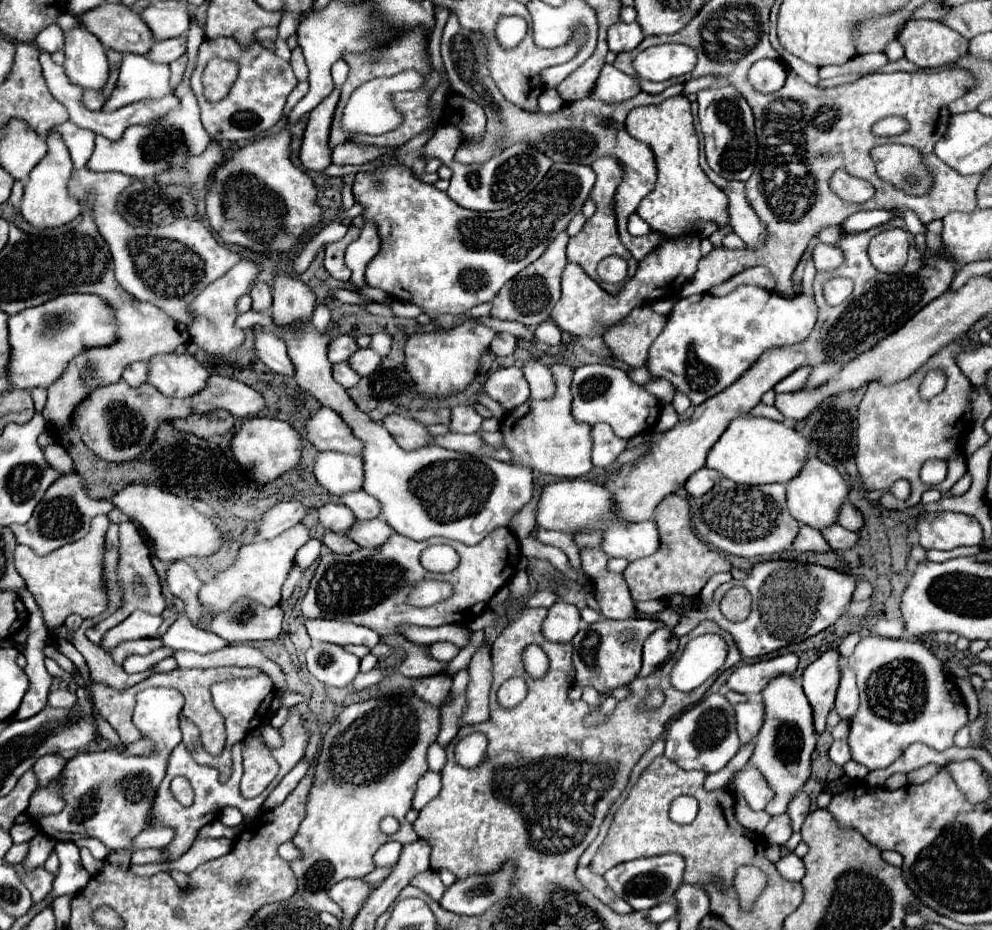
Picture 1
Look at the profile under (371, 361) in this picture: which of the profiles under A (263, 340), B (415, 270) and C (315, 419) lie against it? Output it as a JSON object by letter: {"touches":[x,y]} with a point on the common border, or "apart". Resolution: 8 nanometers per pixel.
{"A":"apart","B":"apart","C":"apart"}

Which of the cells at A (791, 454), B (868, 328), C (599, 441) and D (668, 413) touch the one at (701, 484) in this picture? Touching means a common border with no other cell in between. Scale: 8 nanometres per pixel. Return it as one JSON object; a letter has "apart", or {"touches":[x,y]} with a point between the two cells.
{"A":{"touches":[713,469]},"B":{"touches":[692,474]},"C":"apart","D":"apart"}

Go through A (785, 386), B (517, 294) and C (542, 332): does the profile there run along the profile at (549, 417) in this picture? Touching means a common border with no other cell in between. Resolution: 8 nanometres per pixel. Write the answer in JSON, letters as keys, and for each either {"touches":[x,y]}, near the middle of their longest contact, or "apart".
{"A":"apart","B":"apart","C":"apart"}

